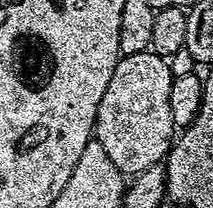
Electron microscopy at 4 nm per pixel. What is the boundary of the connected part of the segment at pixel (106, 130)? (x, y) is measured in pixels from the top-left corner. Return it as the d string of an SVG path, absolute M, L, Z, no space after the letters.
M151 49L137 54L125 54L117 60L114 76L110 76L110 84L106 84L106 92L102 92L102 100L98 104L94 138L102 144L102 148L106 148L106 154L110 160L114 160L114 168L118 168L121 174L135 176L146 172L146 168L161 165L167 159L177 129L170 116L172 80L169 59L163 58L161 54L153 54Z

